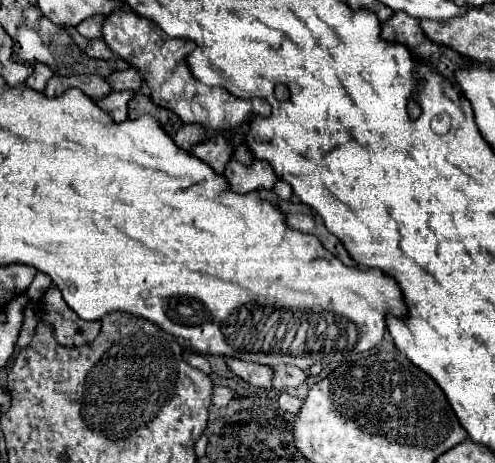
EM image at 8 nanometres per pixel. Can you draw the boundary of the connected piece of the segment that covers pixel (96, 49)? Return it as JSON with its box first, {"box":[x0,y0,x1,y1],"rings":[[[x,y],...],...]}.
{"box":[69,28,119,60],"rings":[[[69,28],[69,32],[71,32],[71,36],[73,36],[75,44],[77,44],[83,52],[87,52],[89,56],[93,56],[93,58],[101,58],[101,60],[119,58],[119,56],[115,56],[115,54],[105,46],[105,42],[103,42],[103,40],[93,40],[93,42],[89,42],[89,40],[85,40],[85,38],[75,30],[75,28]]]}

